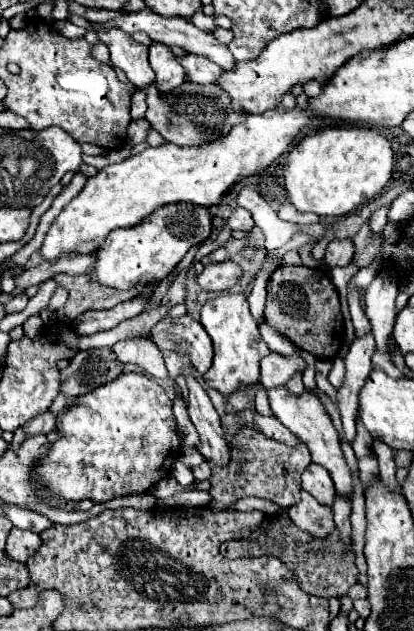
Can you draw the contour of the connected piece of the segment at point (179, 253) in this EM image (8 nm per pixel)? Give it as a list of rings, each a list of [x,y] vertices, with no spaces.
[[[192,203],[164,205],[152,211],[142,223],[128,229],[114,229],[104,245],[96,251],[96,267],[88,271],[88,277],[100,285],[114,289],[132,289],[136,283],[156,283],[170,275],[170,271],[182,261],[190,247],[200,245],[212,229],[212,215],[208,207]]]

